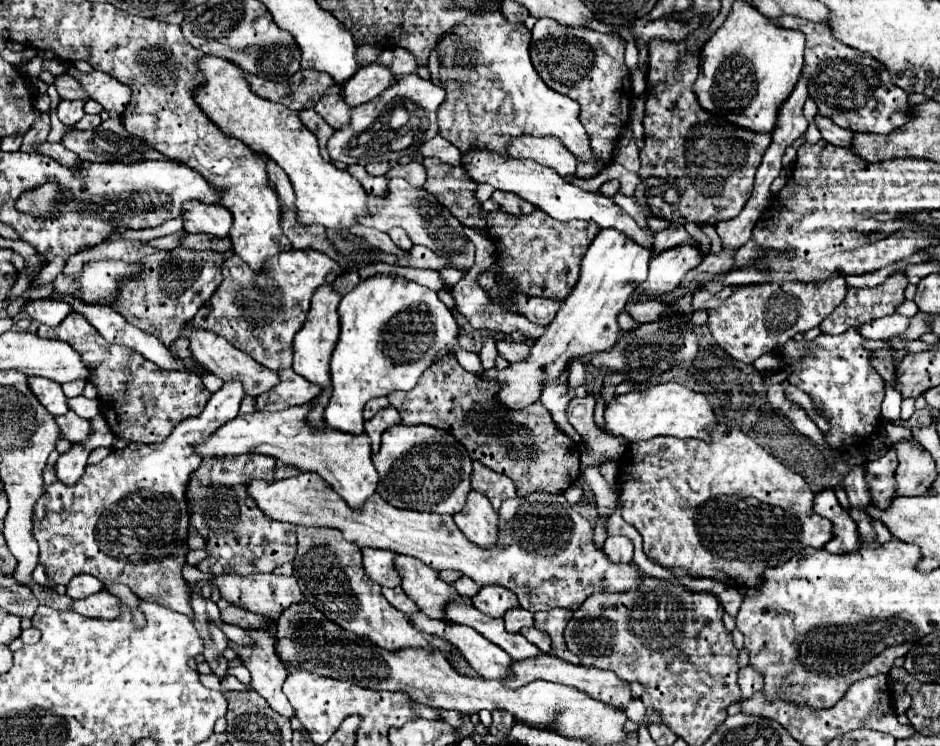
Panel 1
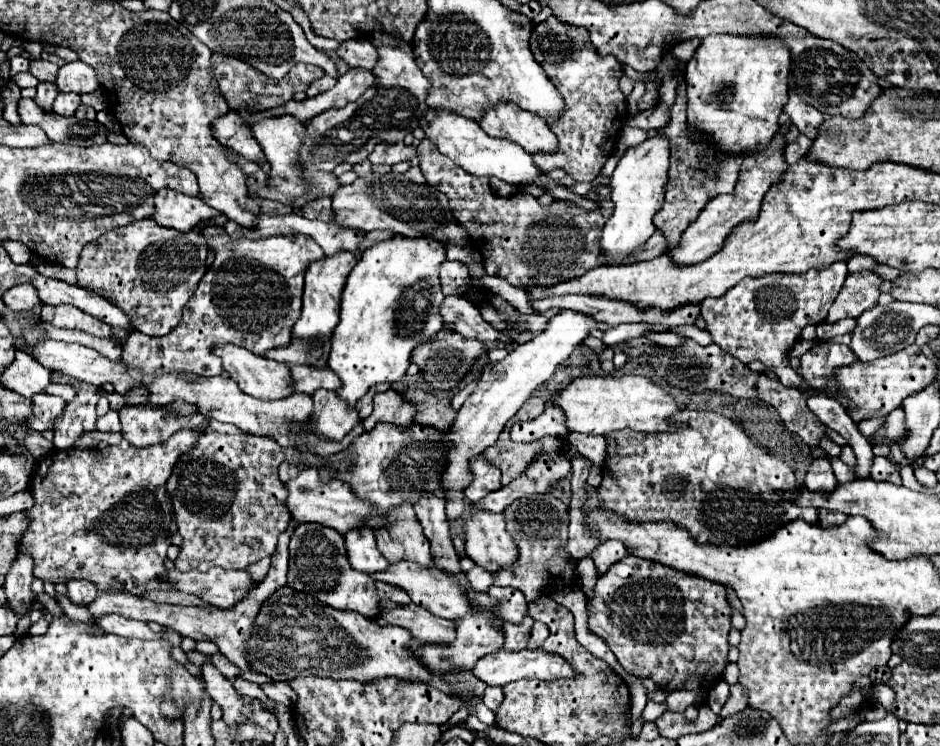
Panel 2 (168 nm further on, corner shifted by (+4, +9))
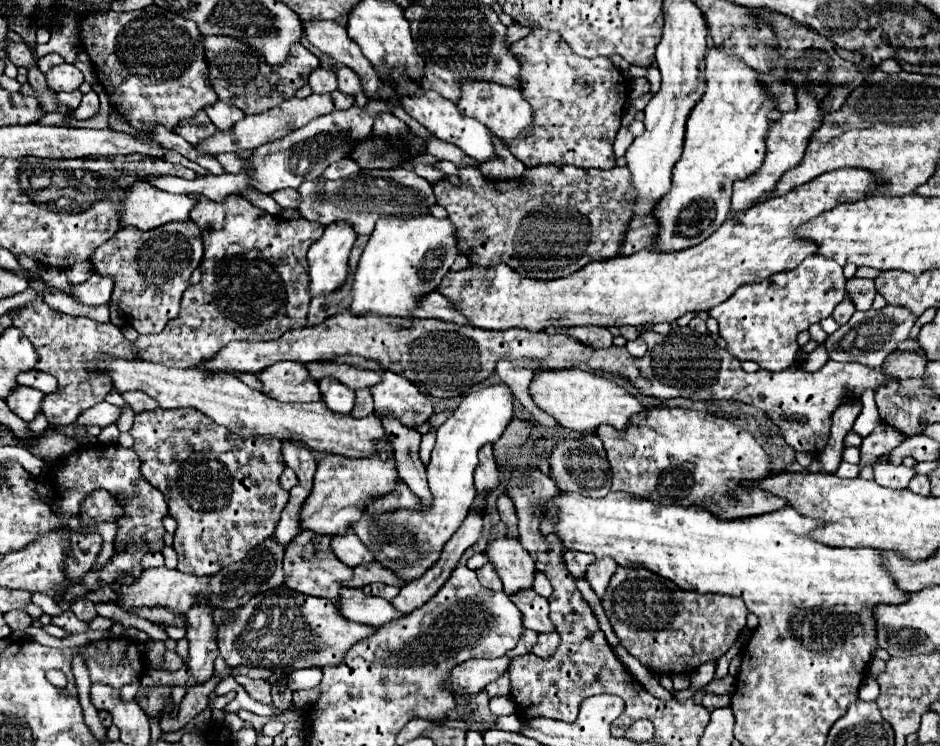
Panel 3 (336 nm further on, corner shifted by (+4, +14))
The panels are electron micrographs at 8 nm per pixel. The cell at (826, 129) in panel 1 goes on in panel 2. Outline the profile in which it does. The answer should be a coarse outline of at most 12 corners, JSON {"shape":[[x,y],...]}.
{"shape":[[794,91],[788,117],[810,139],[816,139],[822,113],[804,103]]}

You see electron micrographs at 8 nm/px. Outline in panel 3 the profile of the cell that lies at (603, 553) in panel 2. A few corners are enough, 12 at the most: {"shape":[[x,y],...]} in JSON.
{"shape":[[612,558],[590,564],[586,580],[602,600],[614,572]]}

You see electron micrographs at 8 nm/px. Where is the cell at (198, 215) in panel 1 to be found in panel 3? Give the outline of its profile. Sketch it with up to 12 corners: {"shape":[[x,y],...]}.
{"shape":[[138,180],[122,196],[122,224],[152,230],[188,220],[196,200]]}

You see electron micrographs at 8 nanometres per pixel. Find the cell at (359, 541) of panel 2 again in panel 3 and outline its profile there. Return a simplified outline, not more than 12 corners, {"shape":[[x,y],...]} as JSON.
{"shape":[[354,530],[332,538],[338,560],[350,568],[372,562],[374,554]]}

